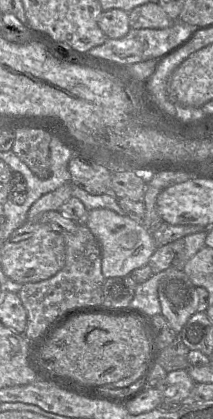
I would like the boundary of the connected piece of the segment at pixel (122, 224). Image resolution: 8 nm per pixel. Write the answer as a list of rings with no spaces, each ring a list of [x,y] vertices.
[[[109,209],[89,211],[86,226],[100,246],[101,269],[105,279],[128,276],[133,270],[147,265],[157,248],[152,234],[143,226],[128,216],[120,216]]]

